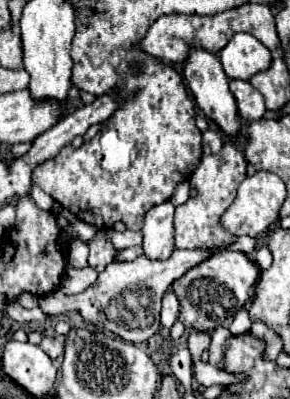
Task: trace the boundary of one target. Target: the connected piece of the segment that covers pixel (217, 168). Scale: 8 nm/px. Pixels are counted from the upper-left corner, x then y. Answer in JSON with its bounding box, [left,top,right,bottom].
[173,142,247,249]

